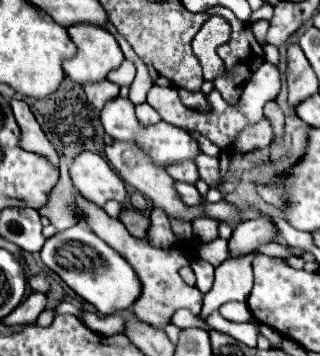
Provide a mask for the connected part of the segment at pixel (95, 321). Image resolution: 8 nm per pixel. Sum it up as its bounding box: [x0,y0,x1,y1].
[82,311,124,335]

